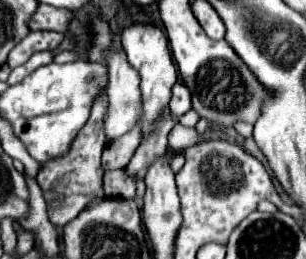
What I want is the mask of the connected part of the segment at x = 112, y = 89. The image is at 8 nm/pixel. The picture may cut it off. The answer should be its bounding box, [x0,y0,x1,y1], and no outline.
[105,48,139,140]

